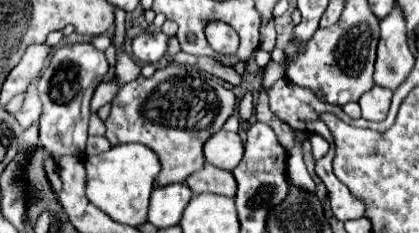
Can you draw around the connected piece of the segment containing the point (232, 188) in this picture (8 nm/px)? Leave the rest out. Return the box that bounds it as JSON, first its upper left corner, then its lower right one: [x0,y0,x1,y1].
[187,164,237,198]

